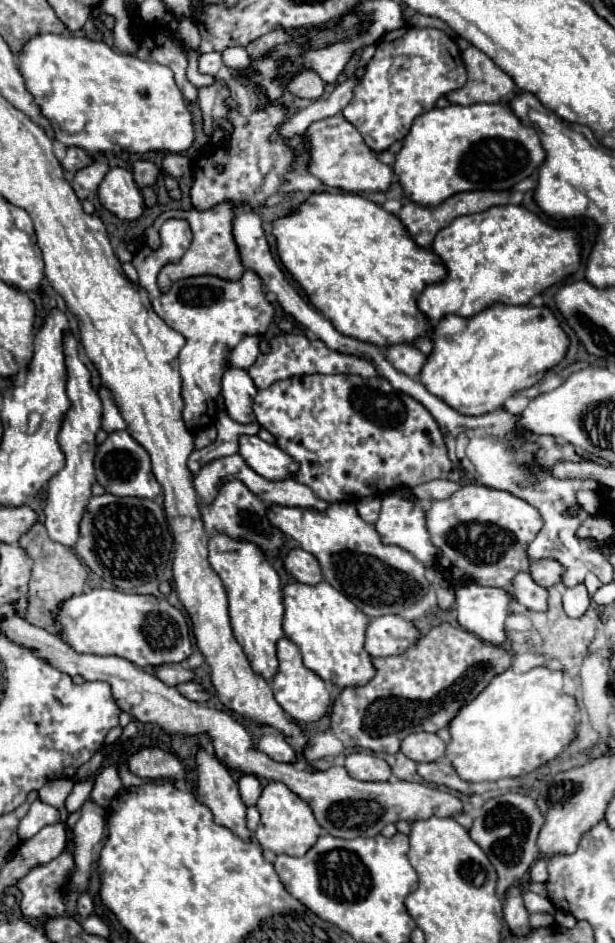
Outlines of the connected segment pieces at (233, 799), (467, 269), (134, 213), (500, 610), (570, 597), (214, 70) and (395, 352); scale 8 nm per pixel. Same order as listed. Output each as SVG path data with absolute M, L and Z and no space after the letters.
M202 749L196 755L196 763L198 763L198 799L200 799L200 803L204 803L212 811L214 821L218 825L228 827L232 833L236 833L236 837L248 841L252 837L252 831L246 827L246 805L242 803L242 799L238 795L238 787L230 775L230 771L206 749Z
M494 205L486 209L484 213L472 213L472 215L458 217L448 227L440 229L440 233L434 239L432 249L444 261L448 275L444 281L436 285L428 285L422 291L422 295L418 297L418 307L434 323L438 323L442 317L452 315L452 313L462 315L462 317L476 315L478 311L486 309L492 303L526 305L532 301L532 297L540 295L554 283L564 281L566 277L576 273L580 267L580 259L582 259L578 229L556 227L556 225L544 223L536 213L528 211L522 205Z
M114 167L106 173L98 187L98 197L102 205L120 219L138 219L144 211L144 199L132 177L132 171Z
M474 581L468 583L456 583L456 611L458 611L458 623L468 629L470 633L476 633L482 641L488 641L492 645L502 645L506 635L506 617L510 615L508 607L512 603L512 595L506 589L500 587L484 587L476 585Z
M584 585L564 589L562 599L564 599L564 611L568 617L582 617L590 605L590 597L588 597Z
M202 53L198 59L198 65L200 65L198 67L200 73L208 73L208 75L218 75L220 69L224 67L220 53Z
M406 343L388 347L384 355L398 371L402 371L402 373L406 373L408 377L414 377L414 379L420 377L420 371L422 371L422 367L428 359L420 349L416 349L414 345L406 345Z

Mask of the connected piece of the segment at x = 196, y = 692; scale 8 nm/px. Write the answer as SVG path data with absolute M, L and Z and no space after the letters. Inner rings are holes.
M182 683L176 687L184 697L188 697L190 701L196 703L206 703L210 699L210 693L200 685L200 683Z

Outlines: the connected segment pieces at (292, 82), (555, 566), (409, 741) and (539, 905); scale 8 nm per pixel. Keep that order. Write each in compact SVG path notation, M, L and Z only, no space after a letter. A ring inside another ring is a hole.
M302 69L298 75L288 79L286 89L302 99L318 99L324 93L324 81L314 69Z
M540 559L540 561L532 561L530 575L538 585L552 587L552 585L562 583L560 577L564 577L564 567L552 559Z
M414 733L402 741L400 751L416 763L432 763L446 755L446 743L434 733Z
M526 891L524 893L524 905L530 913L536 913L536 911L552 911L552 903L546 899L546 897L540 897L538 893L532 893L532 891Z

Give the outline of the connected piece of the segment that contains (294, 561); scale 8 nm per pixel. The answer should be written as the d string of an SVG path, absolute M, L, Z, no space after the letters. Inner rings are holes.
M292 549L284 559L284 567L296 581L306 585L318 585L324 579L320 573L320 563L304 549Z

